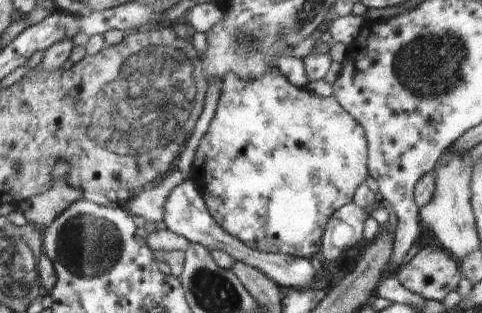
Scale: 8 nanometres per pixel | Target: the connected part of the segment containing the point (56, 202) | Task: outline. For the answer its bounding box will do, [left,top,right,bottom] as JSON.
[16,177,81,227]

